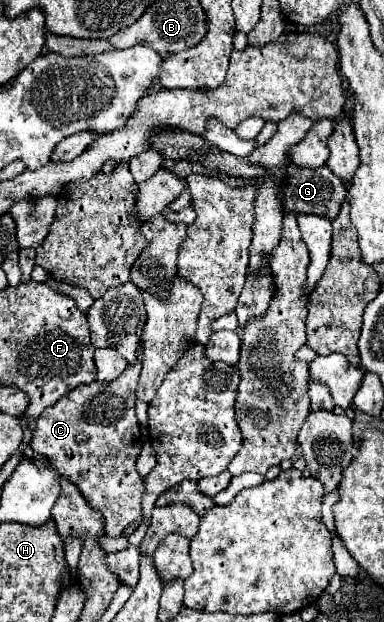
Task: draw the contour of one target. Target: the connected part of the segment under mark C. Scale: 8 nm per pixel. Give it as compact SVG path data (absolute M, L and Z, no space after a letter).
M141 348L137 352L137 362L129 364L117 380L111 382L91 382L87 386L77 386L65 398L61 398L55 406L49 406L37 418L37 426L33 432L31 448L47 458L51 466L63 474L77 490L85 496L87 504L101 512L105 524L105 536L121 536L123 528L129 526L137 516L141 516L141 496L145 492L145 482L135 470L135 460L141 452L141 426L135 416L135 390L141 372Z

